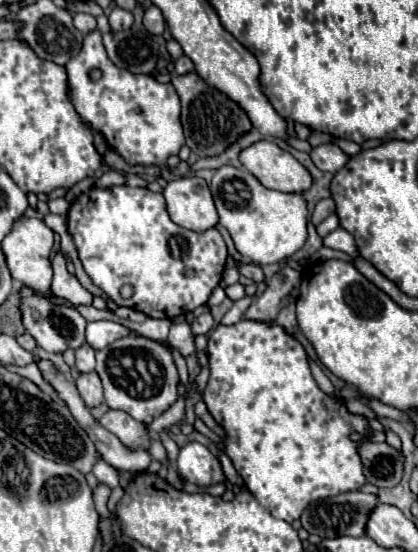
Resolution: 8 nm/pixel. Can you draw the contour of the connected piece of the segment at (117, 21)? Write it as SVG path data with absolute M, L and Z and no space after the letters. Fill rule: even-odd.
M113 8L113 12L109 14L109 24L111 24L111 30L119 32L119 30L129 30L131 24L133 24L133 14L123 10L123 8Z

